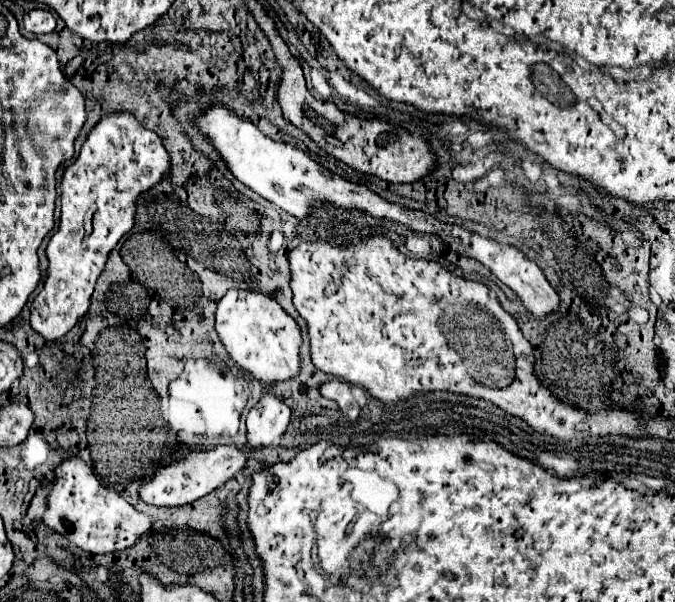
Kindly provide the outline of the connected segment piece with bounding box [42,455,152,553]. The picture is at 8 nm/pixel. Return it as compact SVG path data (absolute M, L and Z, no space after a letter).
M68 455L58 467L54 467L54 483L46 497L42 523L88 553L112 553L126 549L138 543L138 539L152 529L152 519L138 513L120 493L102 485L92 467L82 461L80 455Z

